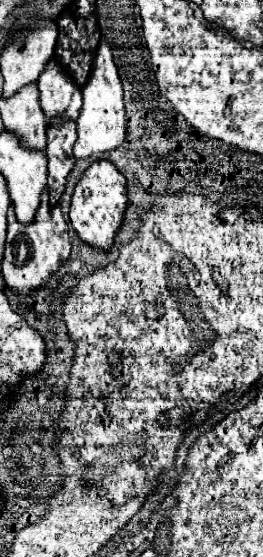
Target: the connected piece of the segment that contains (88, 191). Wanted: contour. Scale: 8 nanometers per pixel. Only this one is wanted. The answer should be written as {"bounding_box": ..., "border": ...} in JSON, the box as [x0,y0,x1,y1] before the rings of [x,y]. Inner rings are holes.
{"bounding_box":[70,160,126,250],"border":[[[94,160],[82,174],[80,182],[74,188],[72,204],[70,204],[70,222],[86,244],[98,246],[102,250],[110,250],[114,242],[114,234],[120,228],[122,212],[126,208],[126,178],[118,172],[118,168],[110,160]]]}

